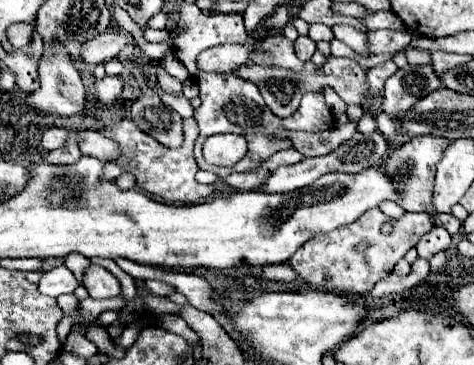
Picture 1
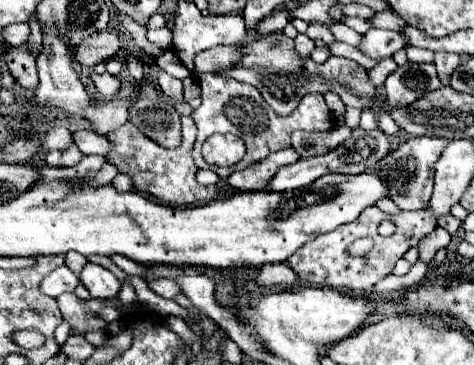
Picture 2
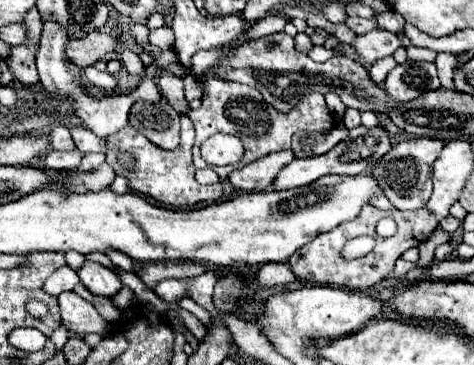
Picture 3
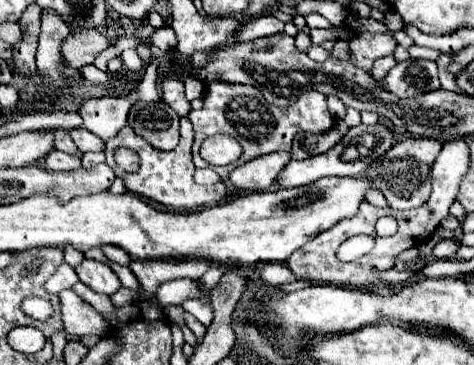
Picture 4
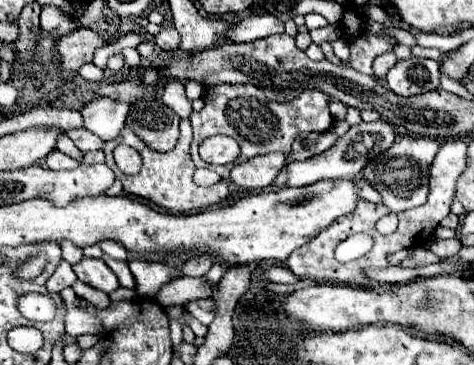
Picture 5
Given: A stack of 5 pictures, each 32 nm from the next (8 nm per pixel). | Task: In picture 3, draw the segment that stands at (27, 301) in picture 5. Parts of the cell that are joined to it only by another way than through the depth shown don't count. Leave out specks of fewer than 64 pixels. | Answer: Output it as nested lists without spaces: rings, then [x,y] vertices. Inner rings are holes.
[[[31,300],[26,304],[27,311],[36,318],[42,318],[47,314],[48,306],[39,300]]]

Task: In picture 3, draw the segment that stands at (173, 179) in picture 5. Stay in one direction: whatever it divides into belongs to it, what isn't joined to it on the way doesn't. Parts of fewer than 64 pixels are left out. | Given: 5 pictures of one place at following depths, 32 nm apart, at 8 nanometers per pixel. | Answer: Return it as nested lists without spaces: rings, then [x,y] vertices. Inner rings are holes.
[[[182,116],[182,140],[178,144],[176,150],[162,150],[156,148],[148,138],[140,136],[140,132],[136,132],[130,124],[124,126],[120,132],[116,132],[116,136],[110,136],[106,140],[106,162],[114,168],[116,174],[124,176],[128,180],[128,186],[132,192],[140,192],[144,196],[150,196],[158,202],[162,202],[164,206],[172,208],[172,210],[188,210],[194,208],[198,204],[214,204],[220,200],[220,196],[224,194],[224,186],[222,184],[212,184],[212,186],[200,186],[194,180],[194,164],[192,164],[192,144],[194,144],[194,128],[192,122],[188,120],[188,116]],[[118,152],[130,152],[136,156],[136,168],[134,170],[126,170],[118,164],[116,156]]]

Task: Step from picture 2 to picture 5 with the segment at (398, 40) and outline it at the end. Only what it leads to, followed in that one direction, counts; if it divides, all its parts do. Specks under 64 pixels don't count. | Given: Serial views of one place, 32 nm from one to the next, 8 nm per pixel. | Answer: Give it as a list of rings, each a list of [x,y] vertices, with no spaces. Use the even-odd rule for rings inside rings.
[[[374,34],[358,36],[354,42],[350,42],[350,64],[358,72],[374,76],[372,60],[388,50],[392,50],[392,44]]]

